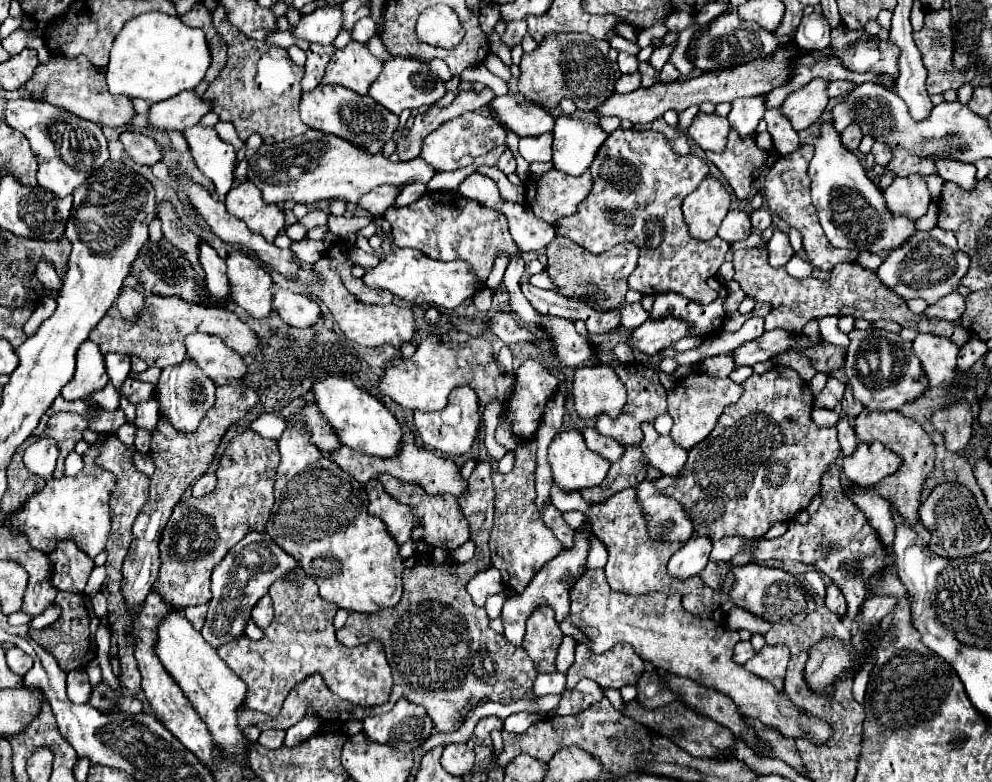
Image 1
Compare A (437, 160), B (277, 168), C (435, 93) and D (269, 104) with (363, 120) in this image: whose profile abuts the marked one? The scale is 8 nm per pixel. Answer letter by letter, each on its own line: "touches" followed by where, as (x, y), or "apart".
A: apart
B: touches (346, 139)
C: touches (382, 105)
D: touches (299, 112)

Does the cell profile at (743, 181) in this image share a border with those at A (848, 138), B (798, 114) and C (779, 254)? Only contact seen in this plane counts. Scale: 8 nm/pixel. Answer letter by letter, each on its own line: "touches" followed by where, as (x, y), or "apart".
A: apart
B: apart
C: apart

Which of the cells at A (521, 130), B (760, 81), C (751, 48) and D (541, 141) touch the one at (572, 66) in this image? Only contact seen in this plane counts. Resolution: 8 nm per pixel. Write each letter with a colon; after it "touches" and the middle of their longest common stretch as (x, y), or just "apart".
A: touches (539, 105)
B: touches (604, 101)
C: apart
D: apart

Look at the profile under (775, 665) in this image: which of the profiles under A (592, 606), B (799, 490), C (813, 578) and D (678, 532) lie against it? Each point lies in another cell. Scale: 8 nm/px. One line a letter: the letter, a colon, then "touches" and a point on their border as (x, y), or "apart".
A: touches (762, 678)
B: apart
C: apart
D: apart

